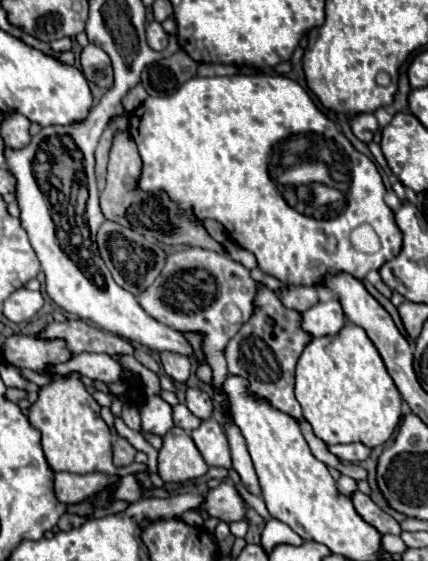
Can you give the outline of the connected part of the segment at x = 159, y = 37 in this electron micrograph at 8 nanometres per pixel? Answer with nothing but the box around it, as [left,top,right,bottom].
[146,20,168,52]

